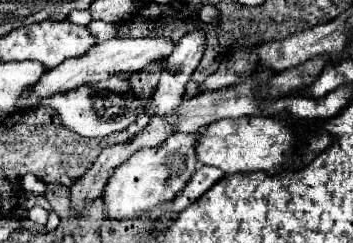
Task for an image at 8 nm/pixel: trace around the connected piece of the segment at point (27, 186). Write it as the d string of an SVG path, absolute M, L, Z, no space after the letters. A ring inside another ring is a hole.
M25 175L25 177L21 177L21 187L23 187L25 191L35 193L35 195L43 195L43 193L45 193L45 185L43 185L35 175Z

